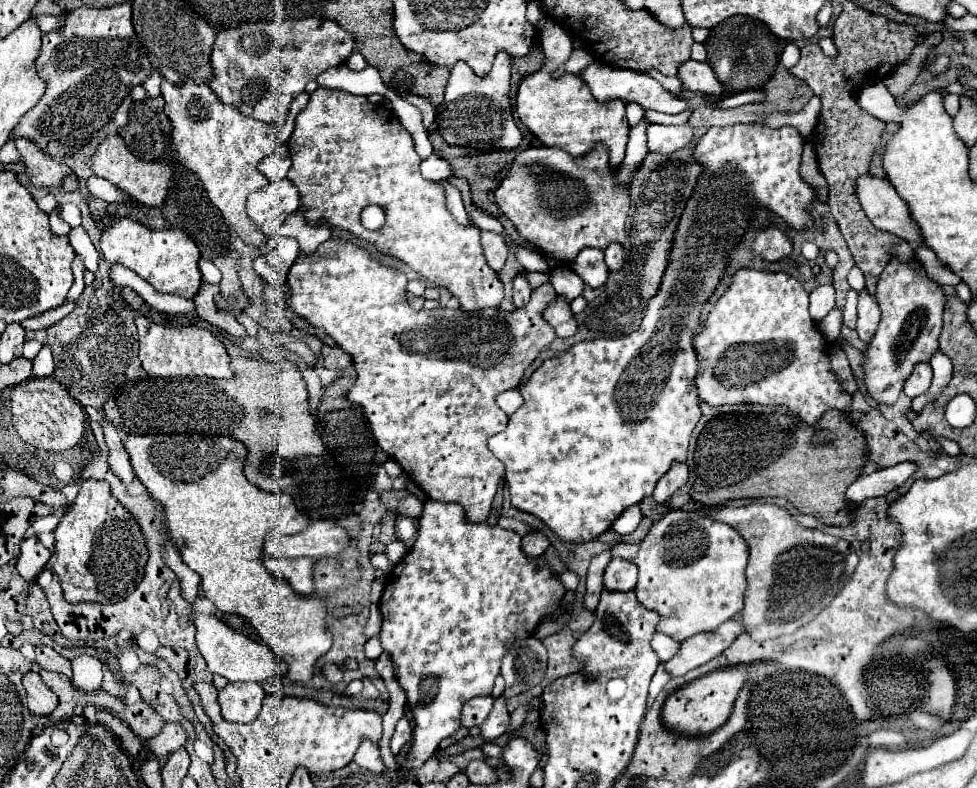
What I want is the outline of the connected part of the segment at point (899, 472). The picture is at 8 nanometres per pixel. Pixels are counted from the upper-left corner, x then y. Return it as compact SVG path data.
M900 463L888 469L880 469L874 471L872 475L864 475L858 477L846 491L846 501L850 505L858 505L870 497L878 497L878 495L886 495L890 493L894 487L900 487L912 473L916 471L914 463Z

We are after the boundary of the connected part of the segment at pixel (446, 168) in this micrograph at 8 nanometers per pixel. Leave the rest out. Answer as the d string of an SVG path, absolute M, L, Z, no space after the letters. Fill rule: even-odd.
M432 153L430 157L426 157L420 165L422 175L430 181L448 181L452 177L452 167L446 159L442 159L440 155Z

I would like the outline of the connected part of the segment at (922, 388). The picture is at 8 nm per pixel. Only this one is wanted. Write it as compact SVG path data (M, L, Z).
M918 363L918 367L914 367L910 379L906 379L904 383L904 393L914 399L922 393L926 393L930 389L932 383L932 367L928 363Z

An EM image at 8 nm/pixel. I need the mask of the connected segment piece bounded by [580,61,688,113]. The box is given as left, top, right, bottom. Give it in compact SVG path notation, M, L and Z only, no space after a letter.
M594 61L592 65L588 65L586 69L580 71L580 77L590 87L592 95L598 103L608 103L608 101L620 99L624 103L638 103L644 111L652 109L652 111L662 111L662 113L680 113L680 111L688 109L688 101L684 97L670 95L650 75L642 75L642 73L636 73L630 69L616 69L616 67Z

